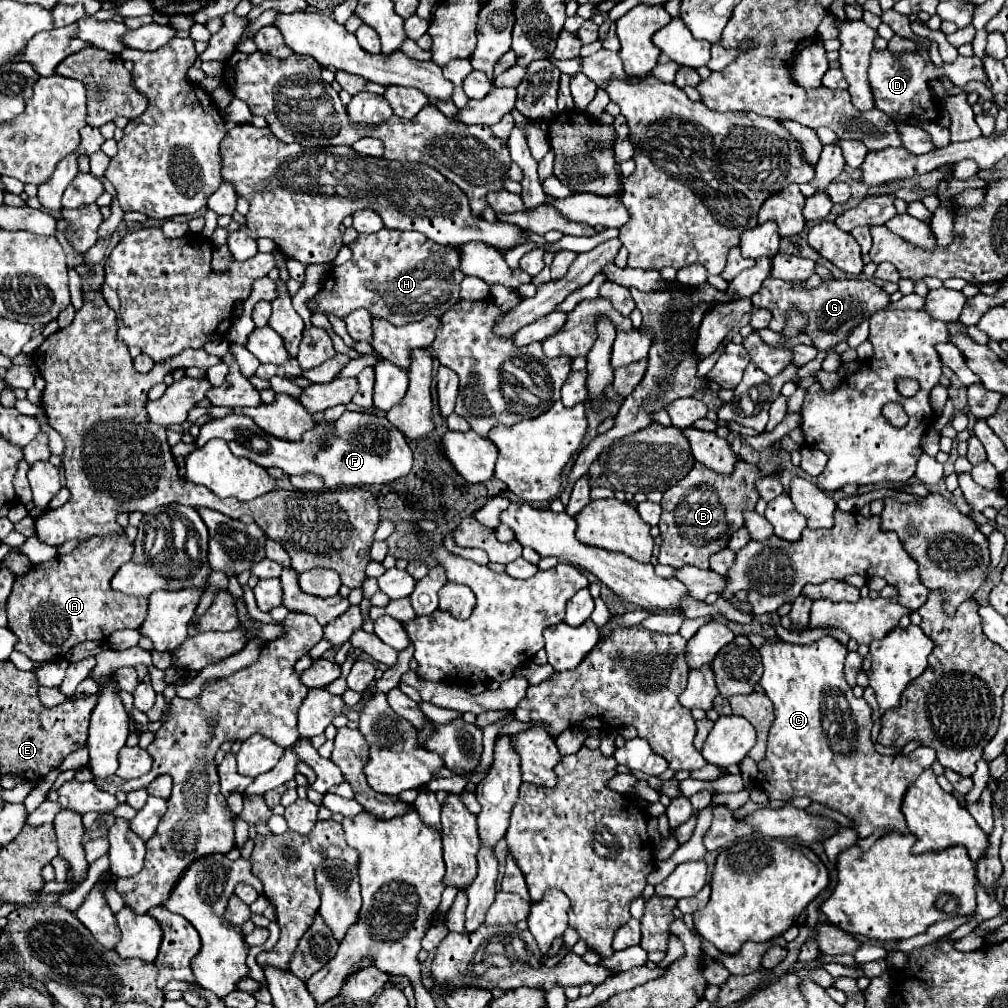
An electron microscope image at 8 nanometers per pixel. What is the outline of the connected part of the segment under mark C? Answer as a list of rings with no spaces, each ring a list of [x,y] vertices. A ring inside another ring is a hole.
[[[823,637],[811,645],[773,643],[761,647],[763,675],[759,685],[773,703],[773,723],[769,729],[767,757],[759,763],[757,785],[769,799],[791,799],[795,795],[809,797],[827,805],[853,821],[861,837],[875,829],[909,833],[901,805],[907,785],[935,761],[931,747],[917,747],[905,757],[879,755],[871,741],[873,709],[865,699],[853,695],[845,679],[843,665],[847,657],[845,645],[833,637]],[[837,717],[851,717],[857,727],[857,745],[853,755],[833,753],[823,723],[837,723]]]

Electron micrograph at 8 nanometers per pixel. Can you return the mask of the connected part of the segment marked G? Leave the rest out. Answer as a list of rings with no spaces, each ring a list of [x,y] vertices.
[[[769,277],[763,281],[763,287],[755,293],[753,303],[755,307],[765,307],[773,313],[769,329],[775,333],[779,333],[779,329],[785,329],[787,311],[797,309],[801,315],[807,317],[805,335],[811,337],[813,345],[819,351],[825,351],[835,347],[839,341],[845,341],[863,319],[883,309],[889,303],[889,295],[879,285],[867,279],[829,279],[827,283],[815,289],[803,289],[801,283],[785,283],[781,279]]]

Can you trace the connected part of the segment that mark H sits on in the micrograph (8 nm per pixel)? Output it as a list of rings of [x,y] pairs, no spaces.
[[[381,229],[371,235],[359,235],[357,241],[353,241],[349,247],[353,251],[353,257],[345,265],[333,267],[321,291],[307,301],[311,313],[335,315],[343,319],[343,315],[349,315],[351,311],[363,307],[373,317],[387,319],[393,325],[407,325],[413,321],[423,321],[429,315],[441,317],[451,305],[459,301],[459,283],[463,281],[463,273],[459,271],[459,253],[455,251],[455,247],[431,243],[431,239],[427,239],[423,233],[391,229]]]

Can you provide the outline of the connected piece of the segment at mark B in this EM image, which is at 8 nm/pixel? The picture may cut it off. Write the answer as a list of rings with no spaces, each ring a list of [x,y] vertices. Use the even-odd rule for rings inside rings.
[[[739,461],[735,473],[729,477],[719,475],[709,467],[703,467],[701,463],[695,463],[685,479],[663,493],[663,513],[659,521],[663,543],[659,563],[671,565],[675,569],[685,565],[709,569],[709,557],[717,551],[723,551],[731,535],[745,525],[743,511],[755,509],[755,503],[759,499],[755,491],[757,479],[761,479],[759,469],[745,461]]]

